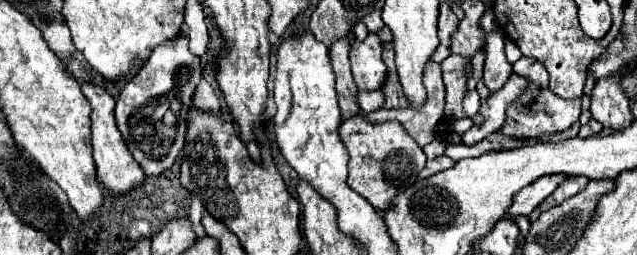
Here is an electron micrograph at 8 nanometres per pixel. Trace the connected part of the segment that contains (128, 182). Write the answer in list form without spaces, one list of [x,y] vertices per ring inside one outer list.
[[[80,83],[82,93],[86,95],[86,99],[92,105],[92,147],[94,147],[94,161],[96,161],[96,171],[98,171],[98,179],[104,187],[108,187],[114,193],[126,193],[134,187],[140,187],[142,179],[144,179],[144,171],[142,167],[134,161],[132,153],[128,151],[116,121],[114,121],[114,97],[102,89],[100,85],[94,83]]]

